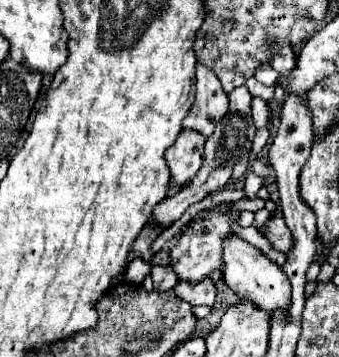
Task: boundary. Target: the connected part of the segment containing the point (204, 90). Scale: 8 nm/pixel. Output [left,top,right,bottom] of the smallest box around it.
[183,62,229,136]

